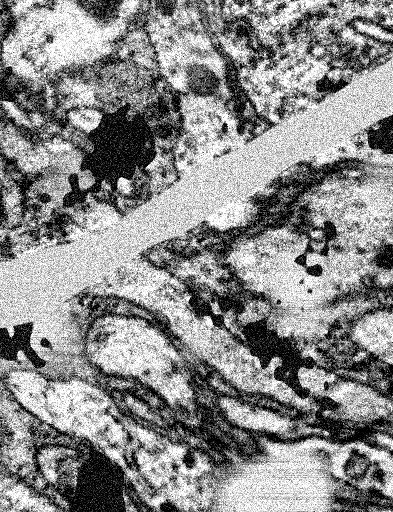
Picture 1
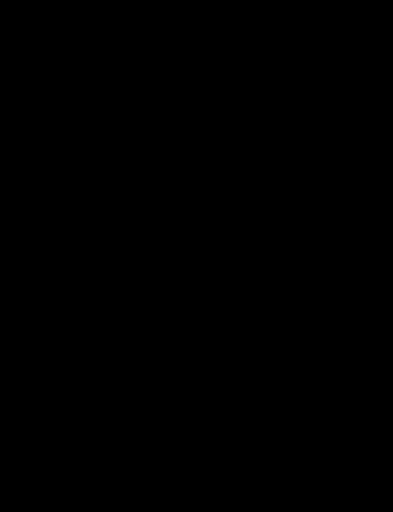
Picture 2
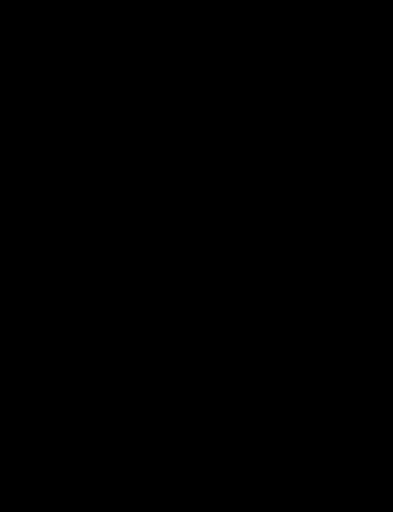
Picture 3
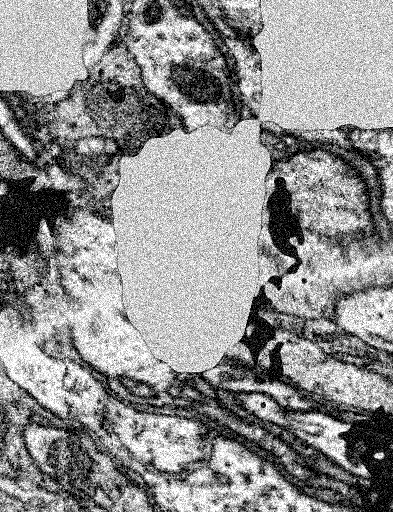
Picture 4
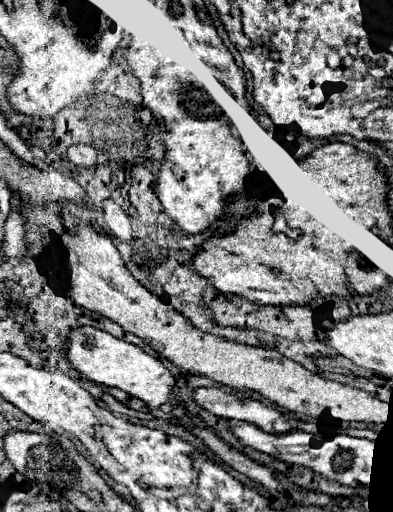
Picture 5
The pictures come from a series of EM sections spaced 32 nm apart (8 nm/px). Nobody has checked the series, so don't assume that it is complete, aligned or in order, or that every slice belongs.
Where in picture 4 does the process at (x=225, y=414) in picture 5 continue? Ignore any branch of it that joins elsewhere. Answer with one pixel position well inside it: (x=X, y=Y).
(x=228, y=376)

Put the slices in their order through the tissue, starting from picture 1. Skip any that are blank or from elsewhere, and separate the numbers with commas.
1, 5, 4

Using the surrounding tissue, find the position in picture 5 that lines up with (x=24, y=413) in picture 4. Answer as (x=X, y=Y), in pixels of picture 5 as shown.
(x=4, y=419)

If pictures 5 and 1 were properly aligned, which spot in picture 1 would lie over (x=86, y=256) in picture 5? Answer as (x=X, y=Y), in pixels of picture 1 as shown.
(x=81, y=215)

